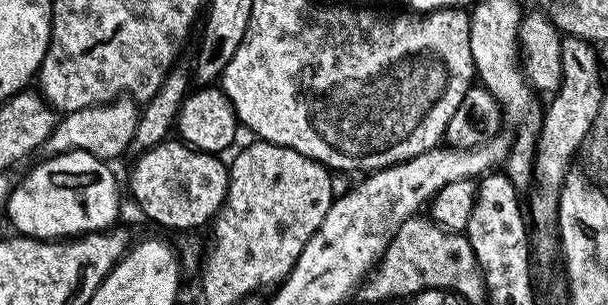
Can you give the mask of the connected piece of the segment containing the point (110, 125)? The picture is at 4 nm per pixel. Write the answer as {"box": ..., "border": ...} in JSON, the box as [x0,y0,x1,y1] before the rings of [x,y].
{"box":[41,95,140,162],"border":[[[124,95],[107,102],[106,105],[85,107],[81,111],[60,116],[56,120],[49,139],[41,146],[42,152],[54,155],[71,153],[74,149],[80,149],[99,158],[100,161],[114,162],[114,157],[128,152],[134,131],[137,130],[140,110],[140,106],[130,96]]]}

